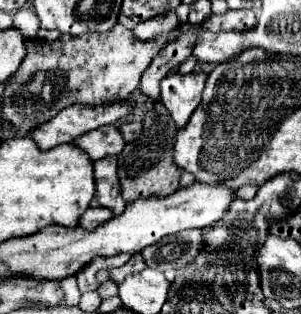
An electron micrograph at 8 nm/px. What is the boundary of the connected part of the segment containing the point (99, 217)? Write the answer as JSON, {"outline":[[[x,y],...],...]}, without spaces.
{"outline":[[[87,208],[87,212],[83,212],[83,216],[79,218],[79,226],[85,230],[95,230],[99,224],[107,222],[111,218],[111,212],[107,212],[107,208]]]}

